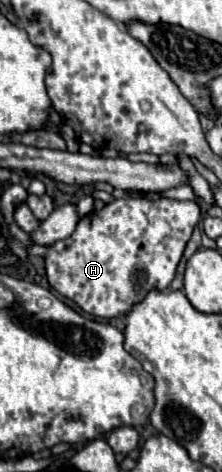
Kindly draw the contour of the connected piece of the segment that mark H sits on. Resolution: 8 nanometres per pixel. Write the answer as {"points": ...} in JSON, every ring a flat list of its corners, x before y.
{"points":[[120,198,106,204,100,212,84,216,74,234,66,240,60,240,52,246,33,244,27,248,28,254,38,254,46,260,46,278,50,286,62,296,74,300,84,312,98,318,112,318,126,314,138,300,150,290,164,290,170,286,176,274,176,266,182,258,184,246,192,236,194,226,198,224,202,212,196,202,178,202,178,200,136,200]]}

